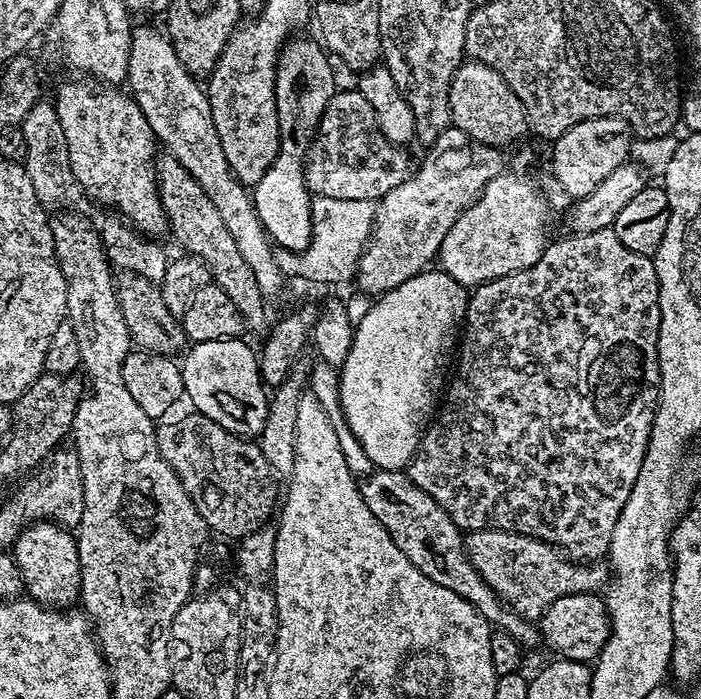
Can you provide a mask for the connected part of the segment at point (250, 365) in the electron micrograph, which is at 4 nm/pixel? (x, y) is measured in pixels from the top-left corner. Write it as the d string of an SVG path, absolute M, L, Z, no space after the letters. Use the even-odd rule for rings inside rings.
M243 339L215 340L192 344L183 353L184 396L199 415L218 422L230 434L245 438L259 437L266 426L269 393L260 378L260 362Z

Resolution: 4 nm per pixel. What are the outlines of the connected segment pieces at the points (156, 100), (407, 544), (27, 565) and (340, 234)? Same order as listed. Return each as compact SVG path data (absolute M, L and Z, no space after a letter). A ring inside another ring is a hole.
M137 27L133 31L126 84L132 99L142 114L146 114L146 122L150 122L152 135L162 145L163 151L178 158L178 162L186 166L190 176L214 202L239 253L254 272L265 301L278 299L284 288L284 272L276 261L277 253L272 241L268 239L268 232L258 218L251 191L232 173L230 162L226 162L222 142L218 142L218 130L214 130L214 114L207 91L201 81L189 74L182 62L178 62L174 46L161 29L159 32L156 28Z
M385 468L373 470L359 481L359 486L362 498L366 506L370 506L374 518L378 518L386 534L394 538L394 546L398 546L398 550L402 550L402 554L406 554L406 558L410 558L410 562L414 562L414 566L418 566L418 570L430 578L430 582L438 582L438 586L454 590L458 598L466 598L493 629L510 634L510 638L514 638L521 649L541 647L539 627L533 621L522 618L500 600L490 586L486 586L464 549L465 533L450 518L450 514L446 514L446 510L442 510L442 506L438 506L438 502L434 502L426 490L422 490L422 486L414 486L407 471L395 472Z
M40 520L31 524L17 538L10 549L16 559L18 570L22 574L24 591L37 604L45 608L68 610L80 599L80 563L75 535L61 524L50 520Z
M312 197L312 233L310 246L295 257L296 268L312 284L344 284L353 279L356 267L372 237L376 204L370 200L339 200Z

